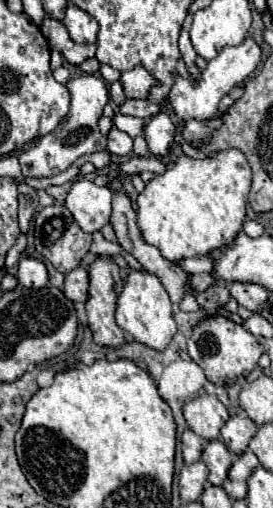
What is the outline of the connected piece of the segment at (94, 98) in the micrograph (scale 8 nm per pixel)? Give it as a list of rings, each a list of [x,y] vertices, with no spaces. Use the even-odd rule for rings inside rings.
[[[81,75],[67,81],[67,89],[71,89],[71,113],[67,113],[61,129],[51,131],[49,135],[35,141],[33,147],[19,155],[23,177],[53,177],[69,169],[81,155],[97,153],[107,149],[107,137],[99,133],[97,121],[103,115],[103,107],[109,101],[107,85],[99,75]]]

